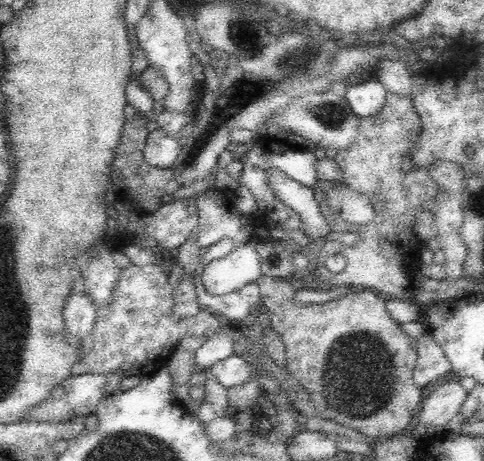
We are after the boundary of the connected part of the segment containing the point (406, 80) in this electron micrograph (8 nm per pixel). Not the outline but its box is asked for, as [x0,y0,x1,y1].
[377,58,412,94]

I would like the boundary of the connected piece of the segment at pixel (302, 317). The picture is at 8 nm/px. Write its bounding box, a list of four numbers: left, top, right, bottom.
[256,275,424,440]

